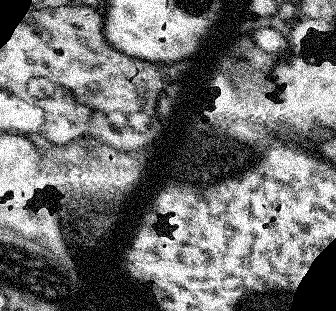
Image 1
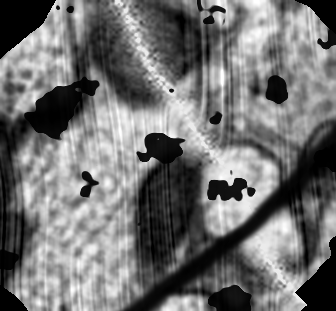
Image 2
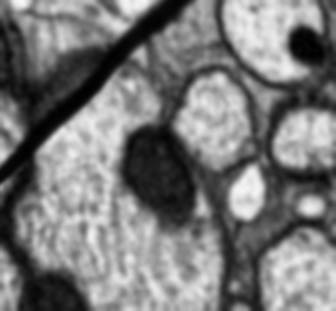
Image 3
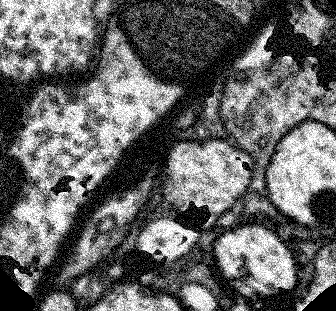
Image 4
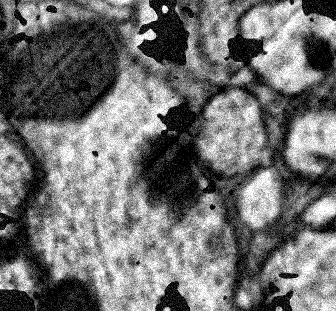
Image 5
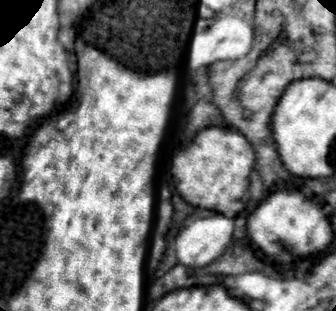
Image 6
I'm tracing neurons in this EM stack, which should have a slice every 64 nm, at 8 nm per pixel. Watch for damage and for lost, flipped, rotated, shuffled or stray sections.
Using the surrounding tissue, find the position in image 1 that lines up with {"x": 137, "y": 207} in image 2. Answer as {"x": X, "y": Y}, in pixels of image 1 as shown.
{"x": 186, "y": 183}

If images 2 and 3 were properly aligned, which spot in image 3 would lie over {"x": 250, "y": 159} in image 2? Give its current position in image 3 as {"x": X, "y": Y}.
{"x": 205, "y": 85}

